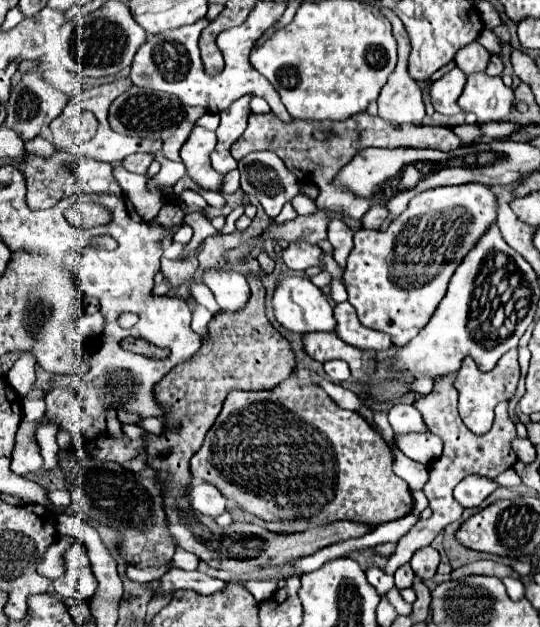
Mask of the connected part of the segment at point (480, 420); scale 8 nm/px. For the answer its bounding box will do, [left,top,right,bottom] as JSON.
[454,351,520,435]

